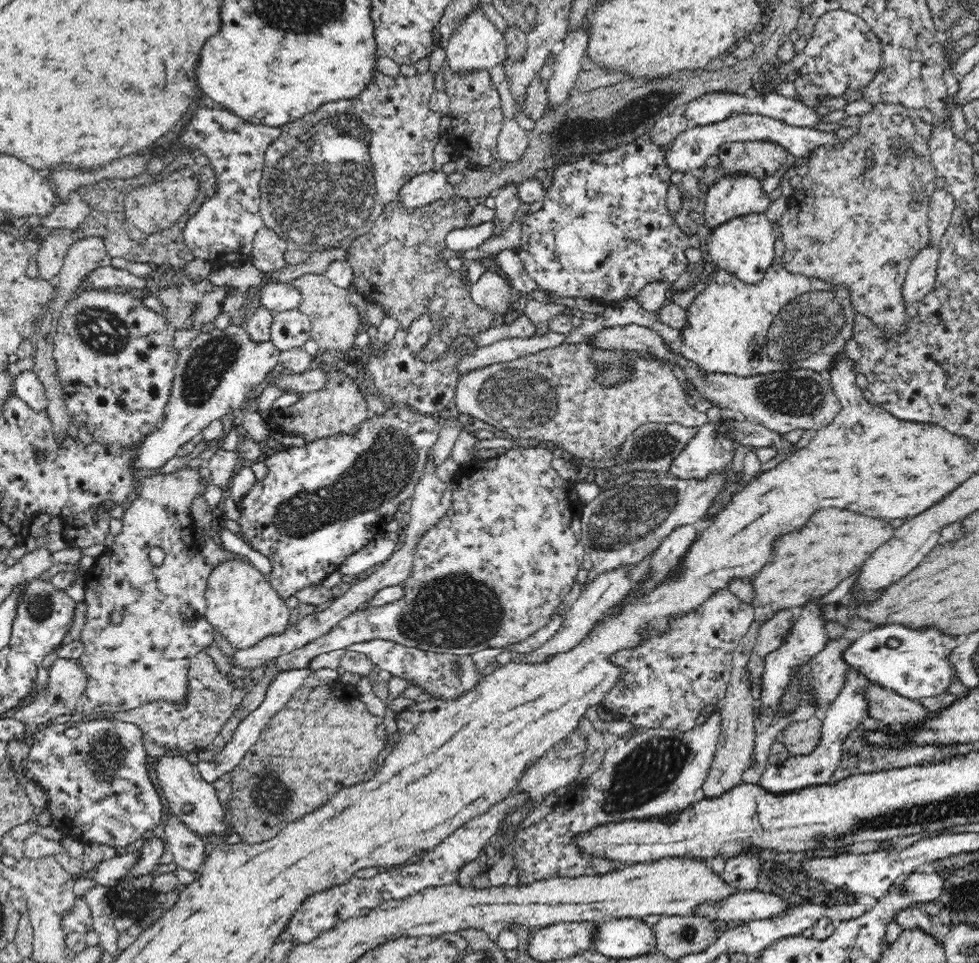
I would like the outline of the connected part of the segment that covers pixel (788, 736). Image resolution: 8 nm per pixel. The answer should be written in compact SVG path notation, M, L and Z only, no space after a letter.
M814 715L810 721L794 721L785 728L781 743L795 758L814 752L821 737L822 721Z

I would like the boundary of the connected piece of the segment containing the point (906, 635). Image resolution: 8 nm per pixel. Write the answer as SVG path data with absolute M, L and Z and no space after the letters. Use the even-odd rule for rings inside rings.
M888 624L856 640L844 652L844 662L858 674L863 674L871 683L892 690L899 696L917 701L921 698L944 694L950 684L958 681L953 666L948 663L948 656L956 646L959 646L960 641L960 638L944 635L938 630L916 632L904 626ZM890 638L898 638L900 646L888 648L887 642Z

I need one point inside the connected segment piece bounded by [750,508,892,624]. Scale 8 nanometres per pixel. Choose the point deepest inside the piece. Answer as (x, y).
(807, 564)

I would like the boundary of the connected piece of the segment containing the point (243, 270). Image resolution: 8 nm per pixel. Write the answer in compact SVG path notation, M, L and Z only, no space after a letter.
M246 260L236 265L226 265L212 269L208 279L214 287L232 286L232 288L248 291L252 287L268 283L268 275L256 268L251 260Z

